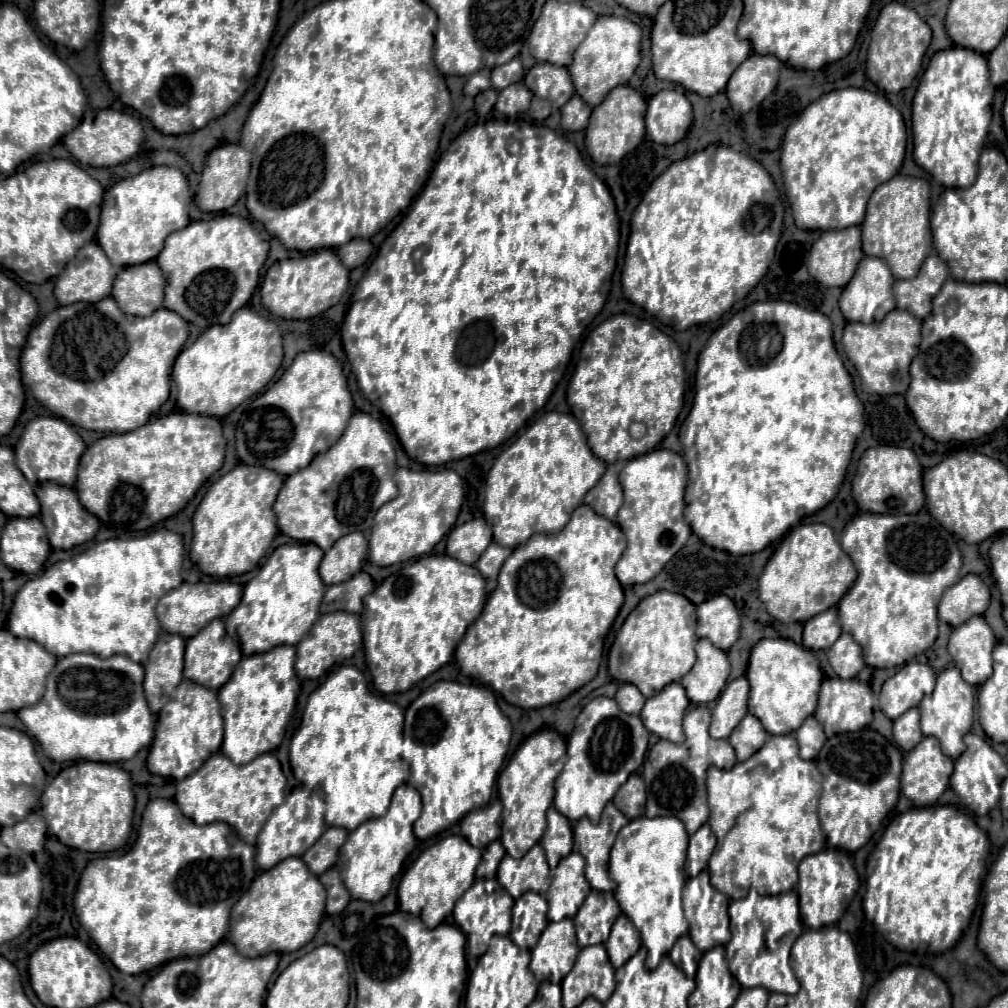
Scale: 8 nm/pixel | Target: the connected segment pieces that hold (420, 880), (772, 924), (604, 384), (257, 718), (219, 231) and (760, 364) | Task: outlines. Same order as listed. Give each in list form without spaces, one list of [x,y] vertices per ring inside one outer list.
[[[449,835],[421,853],[421,857],[403,873],[397,895],[401,911],[419,915],[427,927],[437,927],[455,907],[459,895],[475,881],[481,851],[473,847],[463,835]]]
[[[749,891],[745,899],[729,903],[729,919],[733,939],[727,943],[729,969],[743,987],[765,987],[767,991],[779,991],[795,995],[799,991],[799,981],[789,965],[791,943],[803,933],[803,923],[799,912],[799,897],[795,891],[781,895],[761,897],[757,891]]]
[[[617,314],[603,321],[589,333],[581,347],[581,359],[567,389],[567,403],[573,417],[581,423],[589,435],[591,451],[605,463],[627,461],[643,455],[663,441],[671,431],[677,415],[683,407],[683,361],[679,345],[673,337],[661,333],[655,325],[635,315]]]
[[[279,645],[267,653],[249,655],[239,661],[231,679],[219,689],[225,737],[221,751],[233,763],[249,763],[257,755],[275,751],[285,735],[297,703],[299,679],[295,675],[295,647]]]
[[[221,215],[209,221],[191,221],[183,231],[167,237],[157,263],[167,277],[163,307],[183,315],[197,327],[229,323],[237,309],[246,306],[259,285],[259,271],[269,253],[269,243],[251,221],[239,215]]]
[[[780,299],[769,300],[767,303],[755,303],[751,309],[735,313],[719,331],[715,331],[709,337],[705,349],[701,351],[699,361],[697,361],[695,389],[697,393],[695,393],[693,409],[681,427],[683,457],[685,457],[688,469],[688,483],[685,491],[687,507],[684,509],[684,517],[685,521],[691,525],[693,533],[699,539],[703,539],[707,545],[721,549],[721,551],[729,551],[733,555],[759,553],[769,543],[781,539],[803,517],[813,515],[819,509],[823,509],[837,495],[839,485],[845,479],[855,441],[863,431],[863,403],[857,399],[851,375],[847,373],[841,357],[837,355],[833,347],[831,321],[827,315]]]

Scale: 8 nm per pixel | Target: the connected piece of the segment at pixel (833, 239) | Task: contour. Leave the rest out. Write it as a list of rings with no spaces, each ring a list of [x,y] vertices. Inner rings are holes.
[[[861,229],[825,231],[811,247],[809,275],[825,287],[845,287],[863,259]]]

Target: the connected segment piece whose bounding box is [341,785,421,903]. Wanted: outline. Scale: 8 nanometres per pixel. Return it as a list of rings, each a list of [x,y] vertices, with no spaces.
[[[401,785],[393,793],[387,815],[379,819],[369,819],[349,833],[347,841],[341,847],[341,857],[343,857],[341,877],[353,899],[377,903],[389,893],[395,875],[403,867],[405,857],[413,851],[417,843],[413,835],[413,823],[417,821],[419,815],[421,815],[419,791],[411,785]]]

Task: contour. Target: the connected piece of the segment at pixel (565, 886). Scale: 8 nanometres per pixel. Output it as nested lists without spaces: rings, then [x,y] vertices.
[[[577,851],[563,857],[550,872],[550,887],[545,895],[549,903],[549,921],[573,917],[583,899],[591,893],[591,885],[585,879],[585,859]]]

